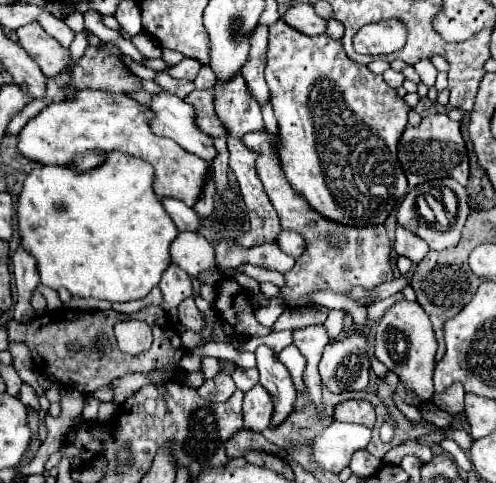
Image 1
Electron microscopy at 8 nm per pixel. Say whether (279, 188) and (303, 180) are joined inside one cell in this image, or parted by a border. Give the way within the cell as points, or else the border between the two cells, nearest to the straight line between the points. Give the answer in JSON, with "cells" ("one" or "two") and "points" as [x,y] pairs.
{"cells":"two","points":[[279,147],[280,163],[286,179],[296,191],[299,191],[306,198],[307,204],[310,204],[312,209],[323,215]]}

